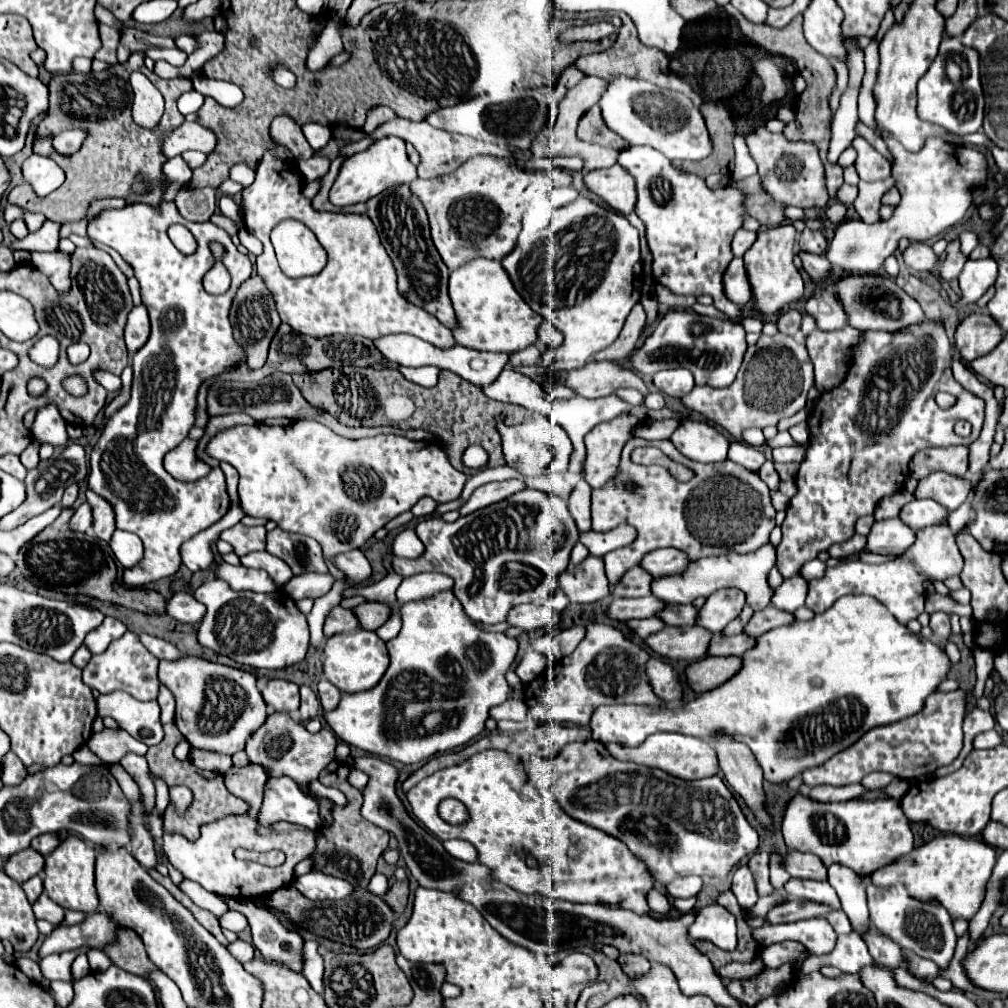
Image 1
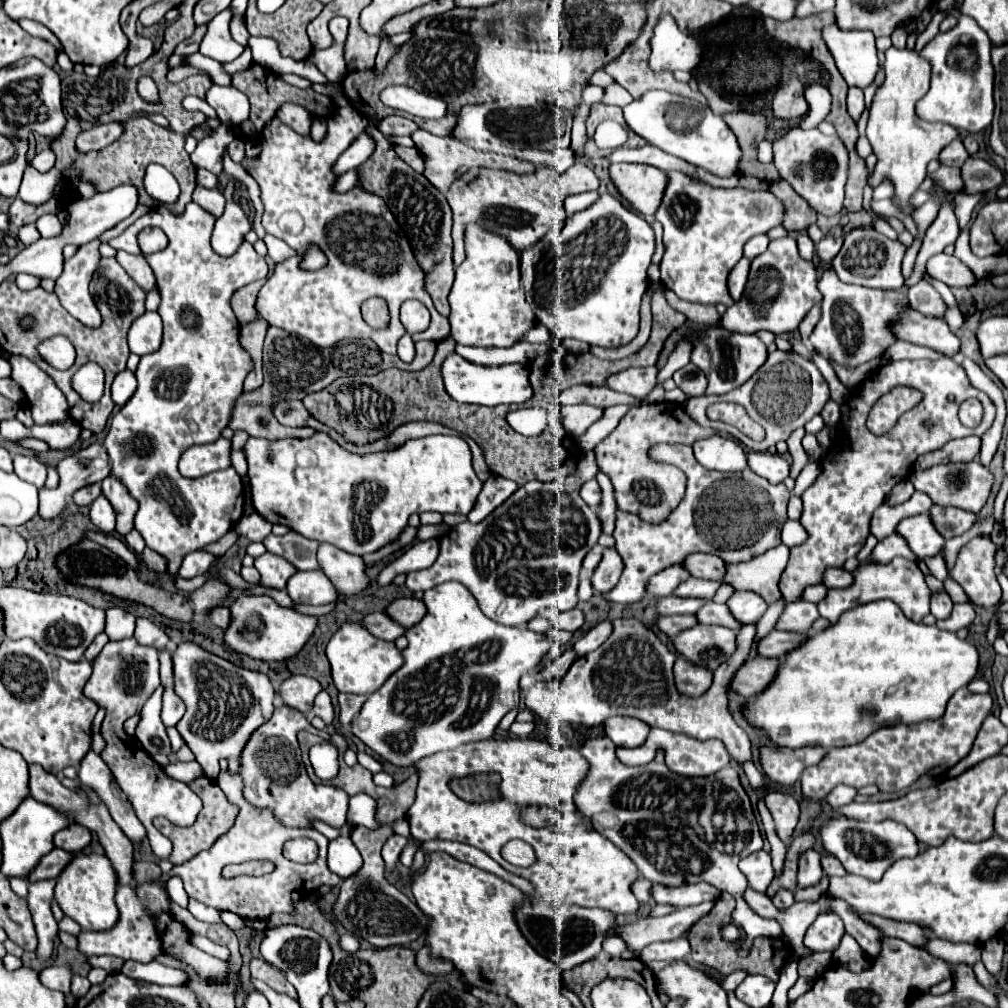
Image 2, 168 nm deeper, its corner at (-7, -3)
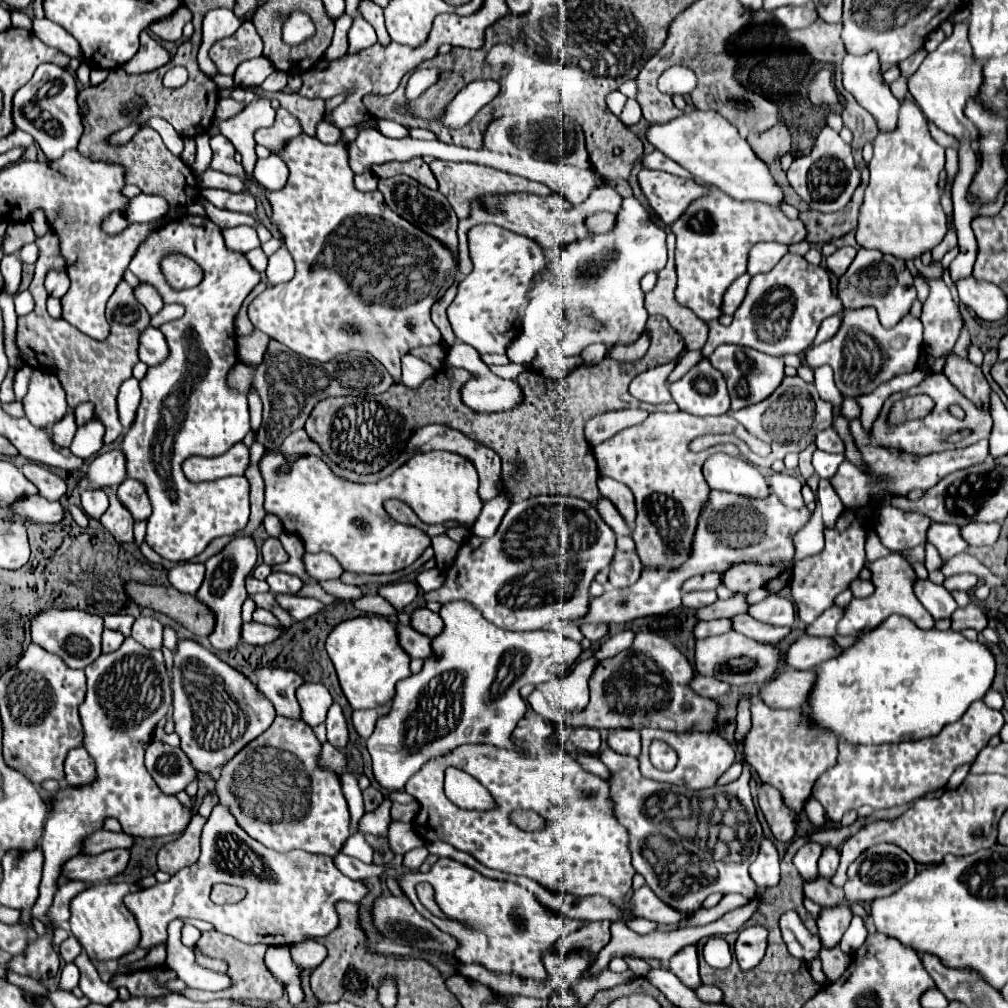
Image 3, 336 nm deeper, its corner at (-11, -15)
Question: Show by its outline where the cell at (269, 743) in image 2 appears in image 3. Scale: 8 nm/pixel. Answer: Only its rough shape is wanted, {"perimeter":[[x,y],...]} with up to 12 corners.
{"perimeter":[[276,716],[222,766],[218,804],[276,852],[334,858],[340,776]]}

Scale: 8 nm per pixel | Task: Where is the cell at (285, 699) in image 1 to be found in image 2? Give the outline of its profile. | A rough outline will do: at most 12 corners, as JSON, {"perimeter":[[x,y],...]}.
{"perimeter":[[290,676],[278,694],[282,702],[308,714],[320,684],[308,676]]}

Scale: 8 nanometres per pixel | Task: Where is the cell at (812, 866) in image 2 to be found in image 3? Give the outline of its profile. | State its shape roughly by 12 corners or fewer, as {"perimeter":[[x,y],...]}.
{"perimeter":[[806,842],[794,856],[802,878],[818,874],[816,862],[822,846]]}

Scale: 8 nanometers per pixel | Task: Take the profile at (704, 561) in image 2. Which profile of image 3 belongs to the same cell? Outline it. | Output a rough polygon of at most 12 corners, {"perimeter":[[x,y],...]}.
{"perimeter":[[736,564],[724,572],[732,592],[752,592],[782,576],[784,564]]}

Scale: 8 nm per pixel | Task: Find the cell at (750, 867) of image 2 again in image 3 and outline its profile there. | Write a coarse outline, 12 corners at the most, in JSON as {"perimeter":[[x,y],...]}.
{"perimeter":[[764,838],[750,866],[758,888],[780,880],[780,854],[772,838]]}

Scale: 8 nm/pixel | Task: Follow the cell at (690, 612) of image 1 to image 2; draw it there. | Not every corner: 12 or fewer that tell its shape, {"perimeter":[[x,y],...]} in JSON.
{"perimeter":[[708,602],[694,616],[698,624],[730,630],[742,626],[726,604]]}

